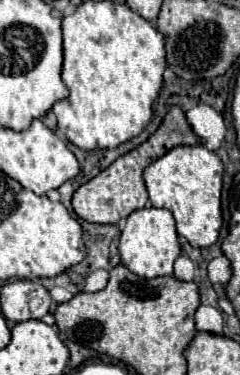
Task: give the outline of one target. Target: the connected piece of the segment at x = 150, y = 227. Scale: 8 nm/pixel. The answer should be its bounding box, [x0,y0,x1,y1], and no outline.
[119,208,181,278]

